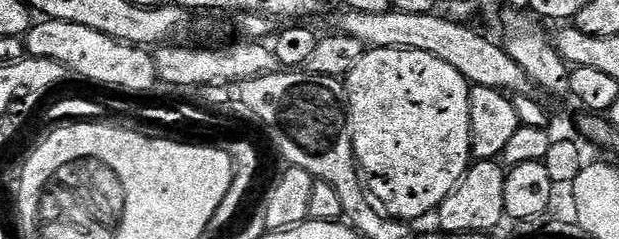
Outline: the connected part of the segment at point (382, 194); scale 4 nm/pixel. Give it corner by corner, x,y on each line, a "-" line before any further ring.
374,47
366,50
364,57
351,69
351,73
345,76
345,92
349,98
349,126
353,129
353,157
357,160
357,166
366,176
374,175
373,180
368,180
367,187
374,196
381,198
380,206
392,218
402,221
409,219
421,219
424,215
432,216
438,205
457,188
461,178
471,166
473,142
471,141
471,105
469,104
469,92
471,84
463,78
447,61
439,61
439,57
431,57
431,53
419,53
418,51
404,51
403,49
391,49
390,47

